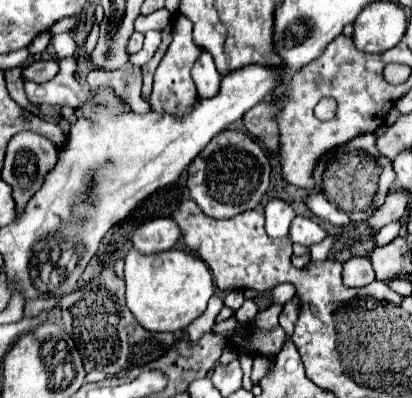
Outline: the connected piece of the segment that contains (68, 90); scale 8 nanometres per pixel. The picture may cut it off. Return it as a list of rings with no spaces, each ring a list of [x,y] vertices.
[[[74,56],[66,57],[59,62],[59,72],[56,78],[52,78],[46,84],[26,84],[26,94],[30,102],[34,104],[58,104],[58,106],[70,106],[72,110],[82,110],[90,100],[90,92],[86,86],[80,86],[74,77],[77,63]]]

